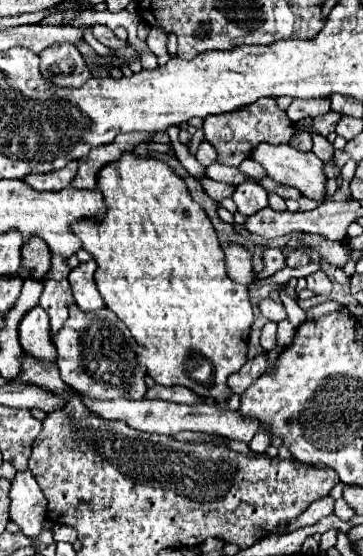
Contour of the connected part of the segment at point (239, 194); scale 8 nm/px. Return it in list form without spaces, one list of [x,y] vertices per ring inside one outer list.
[[[246,181],[240,183],[234,193],[232,193],[234,203],[238,205],[238,211],[242,215],[254,215],[256,211],[264,209],[266,203],[266,189],[262,185],[258,185],[256,181]]]

